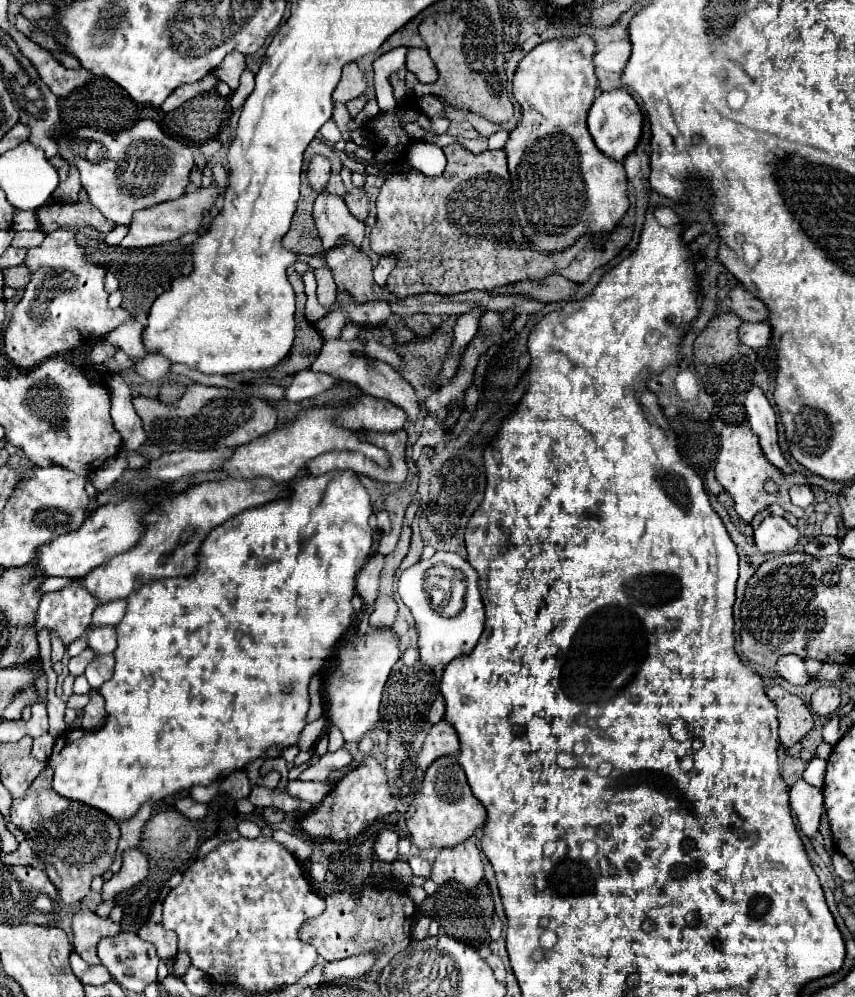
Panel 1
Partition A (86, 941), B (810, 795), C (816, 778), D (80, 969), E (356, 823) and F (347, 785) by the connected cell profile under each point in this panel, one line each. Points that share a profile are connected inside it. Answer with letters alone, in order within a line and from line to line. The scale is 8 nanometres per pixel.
A
B
C
D
E F

